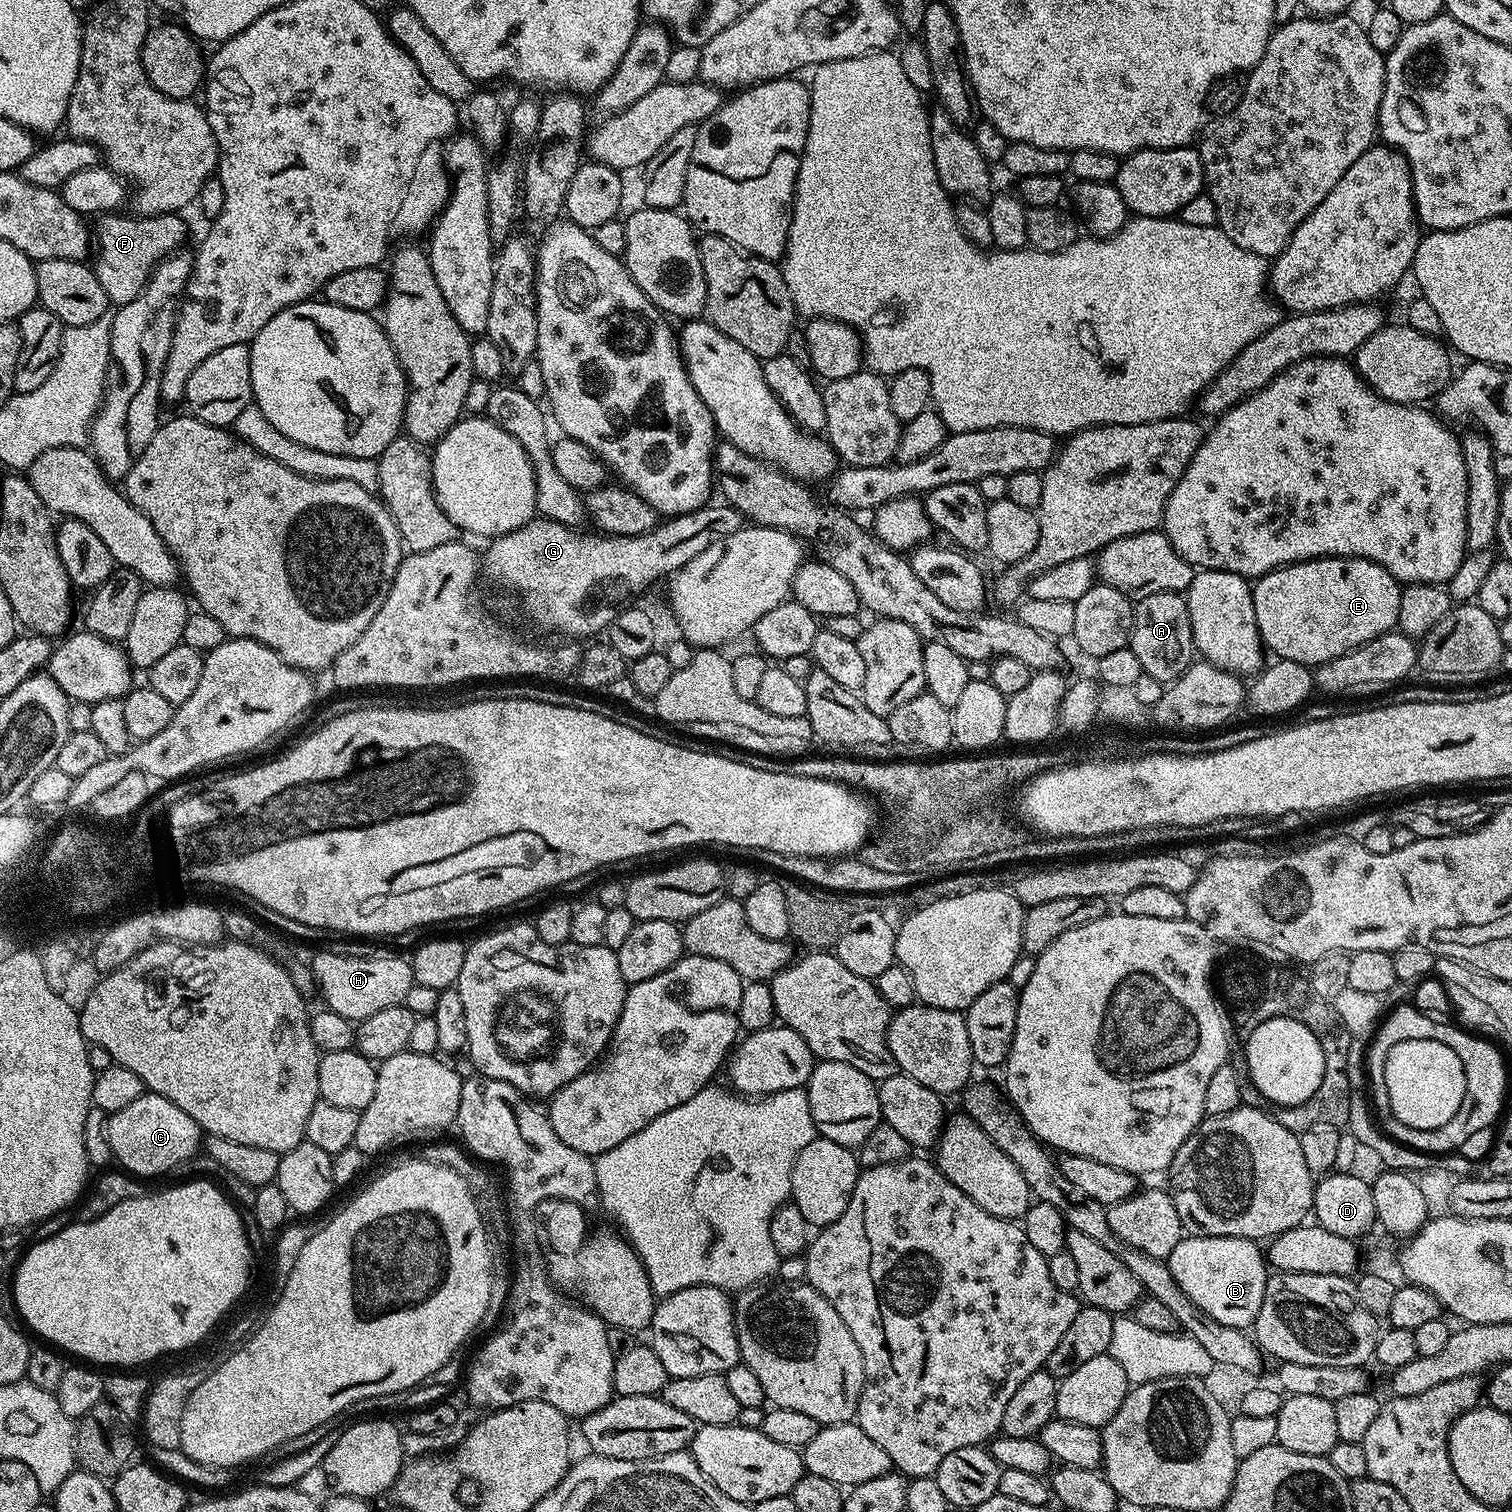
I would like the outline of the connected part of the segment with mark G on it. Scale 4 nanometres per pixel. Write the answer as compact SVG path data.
M719 502L709 503L707 506L687 512L681 516L673 516L665 519L663 522L657 523L656 527L651 532L646 534L638 534L637 536L610 536L607 534L592 534L596 536L579 536L579 531L573 530L558 521L547 520L545 518L533 518L528 524L522 525L518 530L514 530L505 536L497 536L491 541L492 544L488 548L488 553L483 553L482 568L496 584L501 584L508 592L513 592L514 595L520 596L520 600L524 603L526 611L532 615L532 620L540 628L545 628L548 632L561 632L561 637L564 638L580 638L576 636L592 636L595 632L603 633L608 627L608 623L613 620L620 611L629 603L628 600L632 596L632 592L640 592L643 588L654 583L655 580L663 581L665 578L671 577L673 572L676 572L682 566L686 566L686 562L690 562L690 558L698 558L698 554L702 554L702 550L706 550L706 546L710 546L714 542L718 542L718 538L726 538L726 534L734 534L742 526L742 517L738 509L729 506L727 503Z

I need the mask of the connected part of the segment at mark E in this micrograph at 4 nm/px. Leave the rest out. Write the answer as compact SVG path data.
M1323 556L1320 560L1288 564L1259 577L1252 584L1254 618L1258 618L1260 639L1271 655L1273 652L1273 657L1319 666L1393 631L1397 627L1401 591L1400 581L1395 580L1390 570L1386 570L1378 562L1353 556Z

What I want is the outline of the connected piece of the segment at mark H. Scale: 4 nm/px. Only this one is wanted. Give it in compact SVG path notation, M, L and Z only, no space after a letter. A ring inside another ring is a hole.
M320 952L310 961L312 978L319 995L324 995L327 1011L359 1022L386 1010L386 1006L403 1004L406 990L413 984L412 966L400 956L347 956L344 952Z

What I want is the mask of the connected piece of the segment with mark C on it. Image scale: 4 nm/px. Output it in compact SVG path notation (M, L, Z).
M150 1091L134 1098L130 1106L111 1113L106 1120L106 1134L113 1161L123 1171L137 1178L171 1173L176 1166L197 1155L202 1148L202 1133L194 1118L190 1118L186 1110L178 1110L174 1102Z

